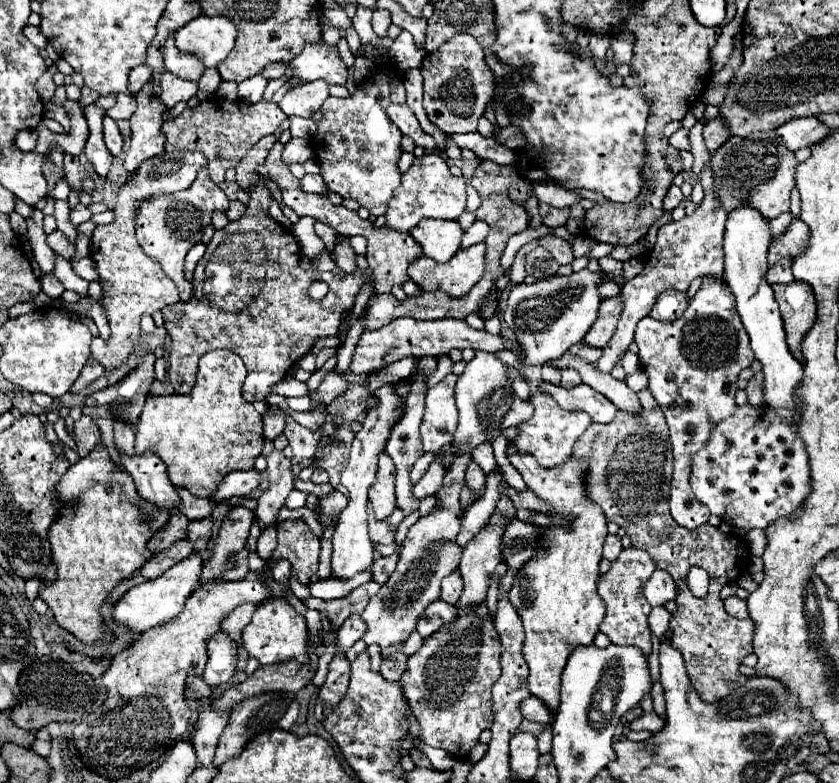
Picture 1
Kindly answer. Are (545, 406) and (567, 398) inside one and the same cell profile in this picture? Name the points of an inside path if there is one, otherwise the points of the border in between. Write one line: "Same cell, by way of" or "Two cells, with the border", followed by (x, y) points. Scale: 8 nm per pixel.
Two cells, with the border (540, 392), (549, 394), (554, 399), (554, 402), (564, 410), (587, 412), (594, 419), (594, 423)

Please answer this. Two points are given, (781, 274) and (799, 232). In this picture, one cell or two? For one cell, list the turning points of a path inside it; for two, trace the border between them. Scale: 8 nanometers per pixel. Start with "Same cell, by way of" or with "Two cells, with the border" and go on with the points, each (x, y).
Two cells, with the border (769, 267), (778, 265), (784, 258), (791, 258), (792, 262)

